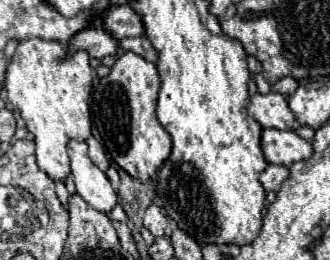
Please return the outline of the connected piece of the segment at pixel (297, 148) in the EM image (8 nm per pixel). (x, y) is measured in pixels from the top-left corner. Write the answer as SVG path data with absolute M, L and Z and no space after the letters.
M264 129L262 131L262 153L268 163L292 165L312 155L312 143L304 141L296 131Z

